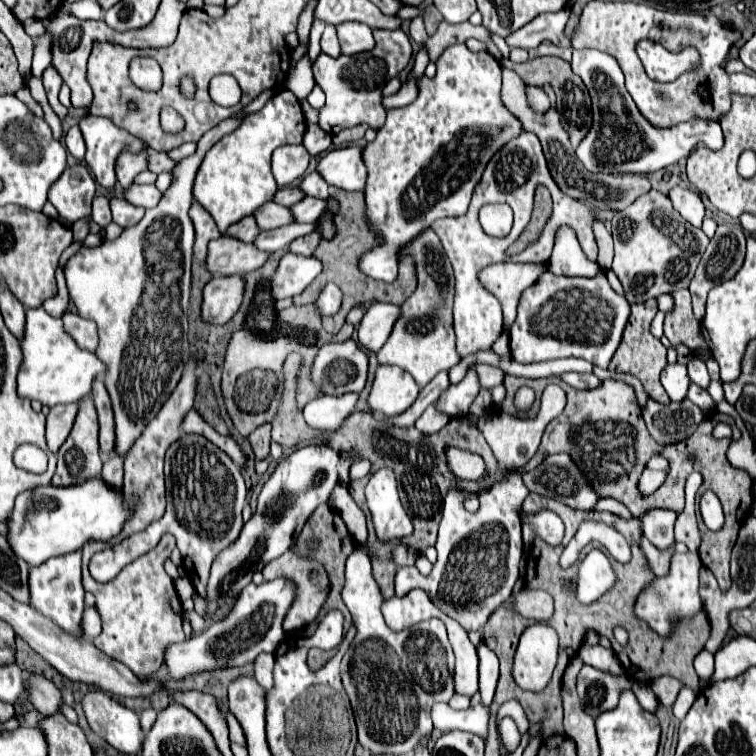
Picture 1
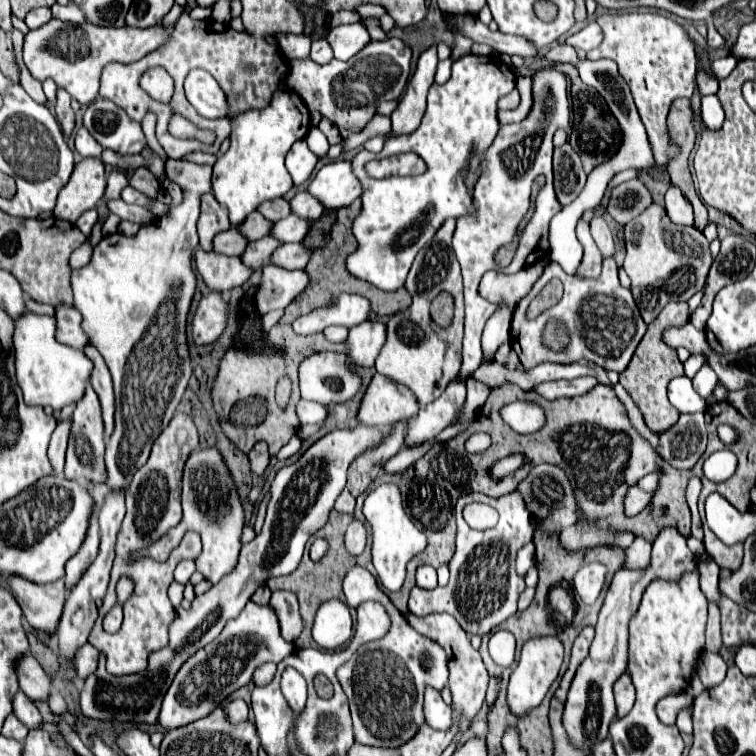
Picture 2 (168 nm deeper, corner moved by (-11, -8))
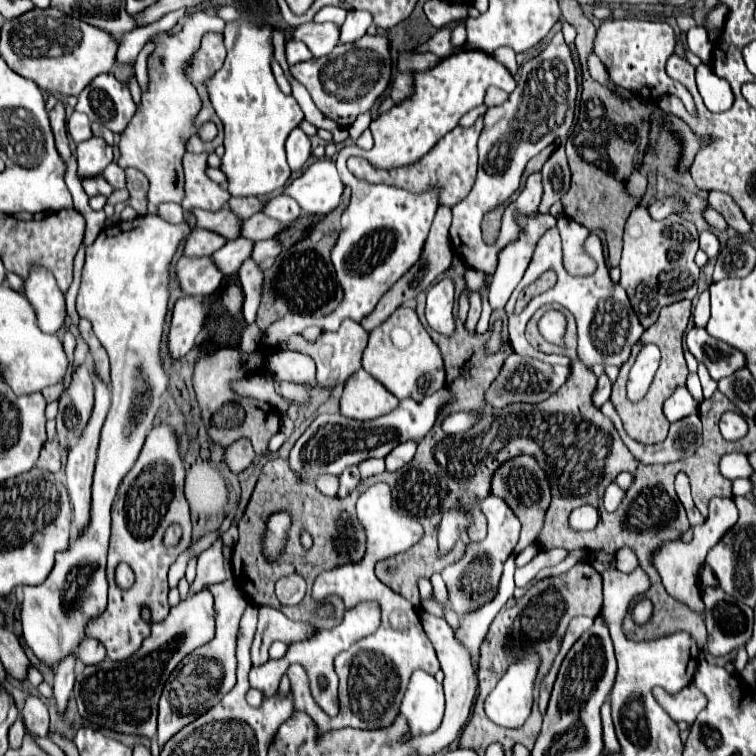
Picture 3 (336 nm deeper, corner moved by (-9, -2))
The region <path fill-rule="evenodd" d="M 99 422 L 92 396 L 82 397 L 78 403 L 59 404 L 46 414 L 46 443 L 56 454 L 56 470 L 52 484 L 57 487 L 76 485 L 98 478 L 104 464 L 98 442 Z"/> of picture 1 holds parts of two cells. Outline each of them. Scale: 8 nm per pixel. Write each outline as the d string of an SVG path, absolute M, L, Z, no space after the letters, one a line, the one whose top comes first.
M92 396L82 397L78 401L77 416L71 432L56 453L56 470L52 478L53 485L57 487L76 485L94 479L93 477L98 478L104 464L104 457L100 454L98 432L98 415Z
M78 403L59 404L46 414L46 443L49 451L57 453L71 432L77 416Z

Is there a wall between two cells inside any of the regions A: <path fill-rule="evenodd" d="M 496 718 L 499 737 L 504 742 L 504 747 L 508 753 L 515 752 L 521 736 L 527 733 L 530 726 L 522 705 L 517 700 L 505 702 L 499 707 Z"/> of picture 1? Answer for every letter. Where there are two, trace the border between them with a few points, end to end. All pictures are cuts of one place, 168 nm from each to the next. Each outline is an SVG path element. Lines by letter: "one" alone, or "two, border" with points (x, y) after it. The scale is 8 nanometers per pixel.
A: two, border (499, 726), (499, 722), (508, 716), (515, 724), (520, 736)

